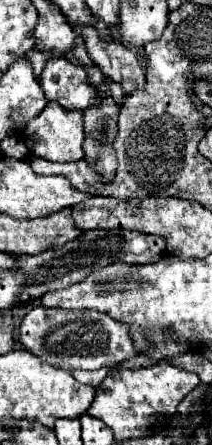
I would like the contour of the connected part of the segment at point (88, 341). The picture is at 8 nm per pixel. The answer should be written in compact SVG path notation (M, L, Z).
M36 305L22 319L18 333L20 333L18 335L20 343L30 353L64 371L100 369L106 365L122 363L138 355L128 335L128 327L100 311L86 311L86 309L66 311L66 309L48 309L48 307Z

